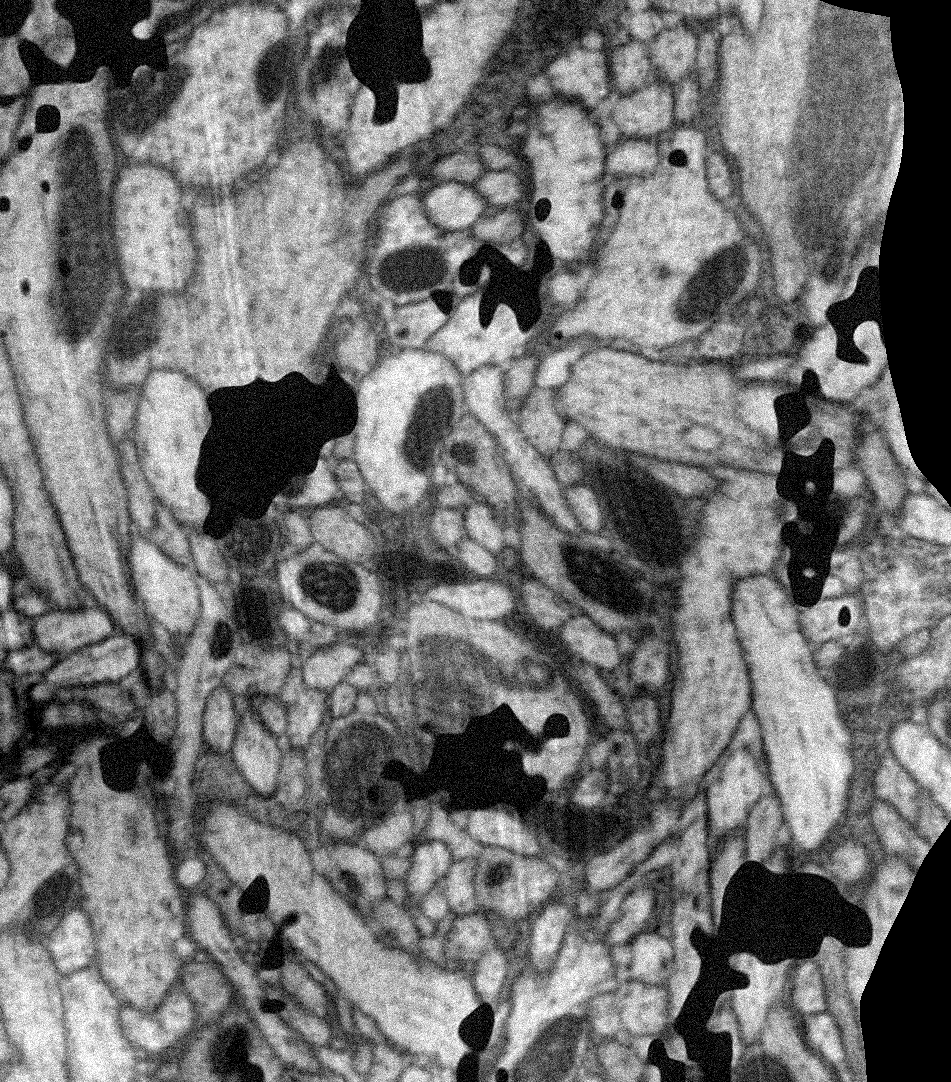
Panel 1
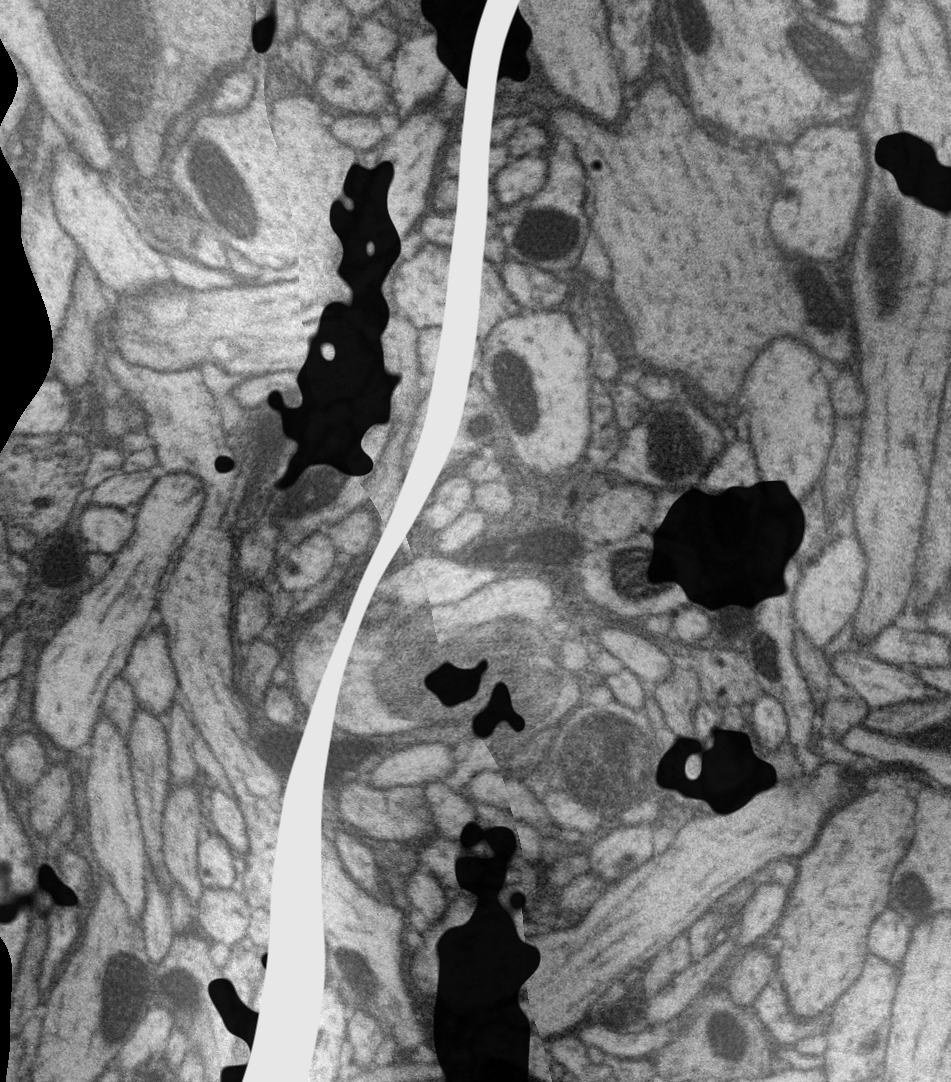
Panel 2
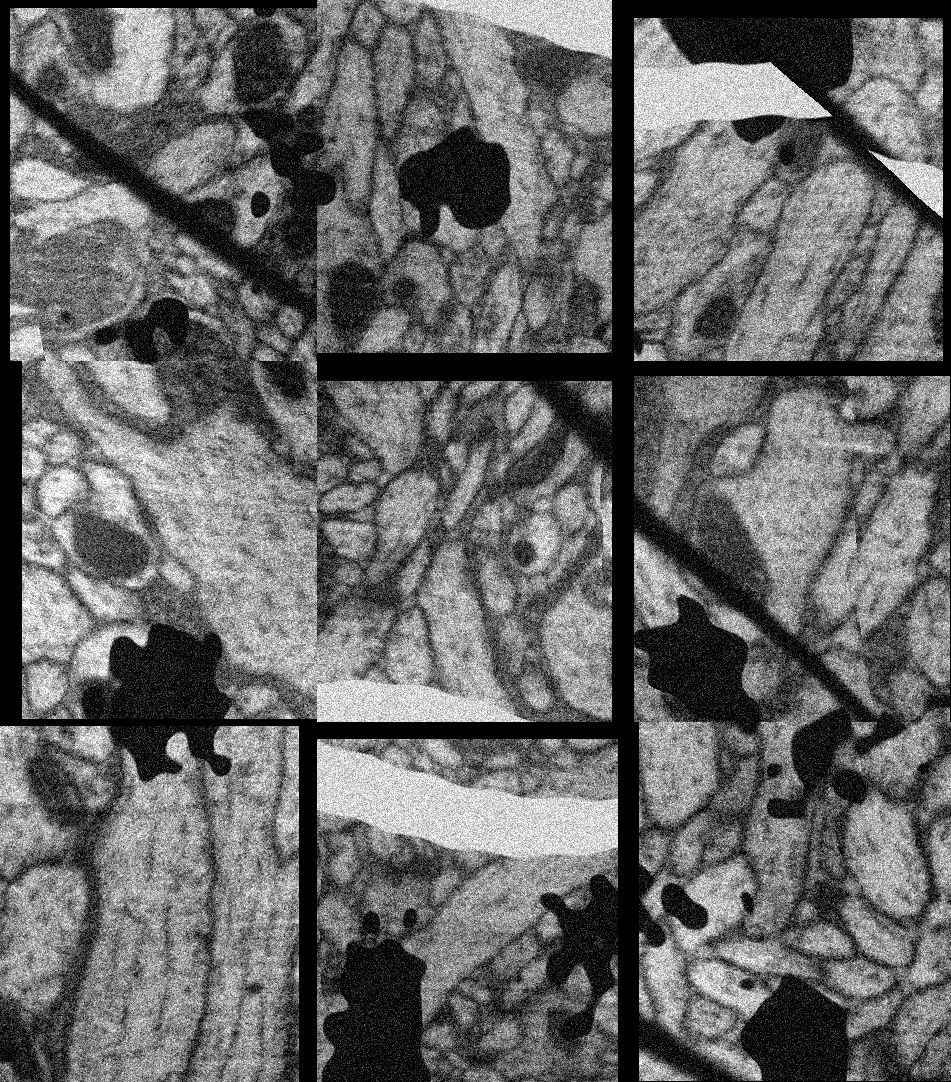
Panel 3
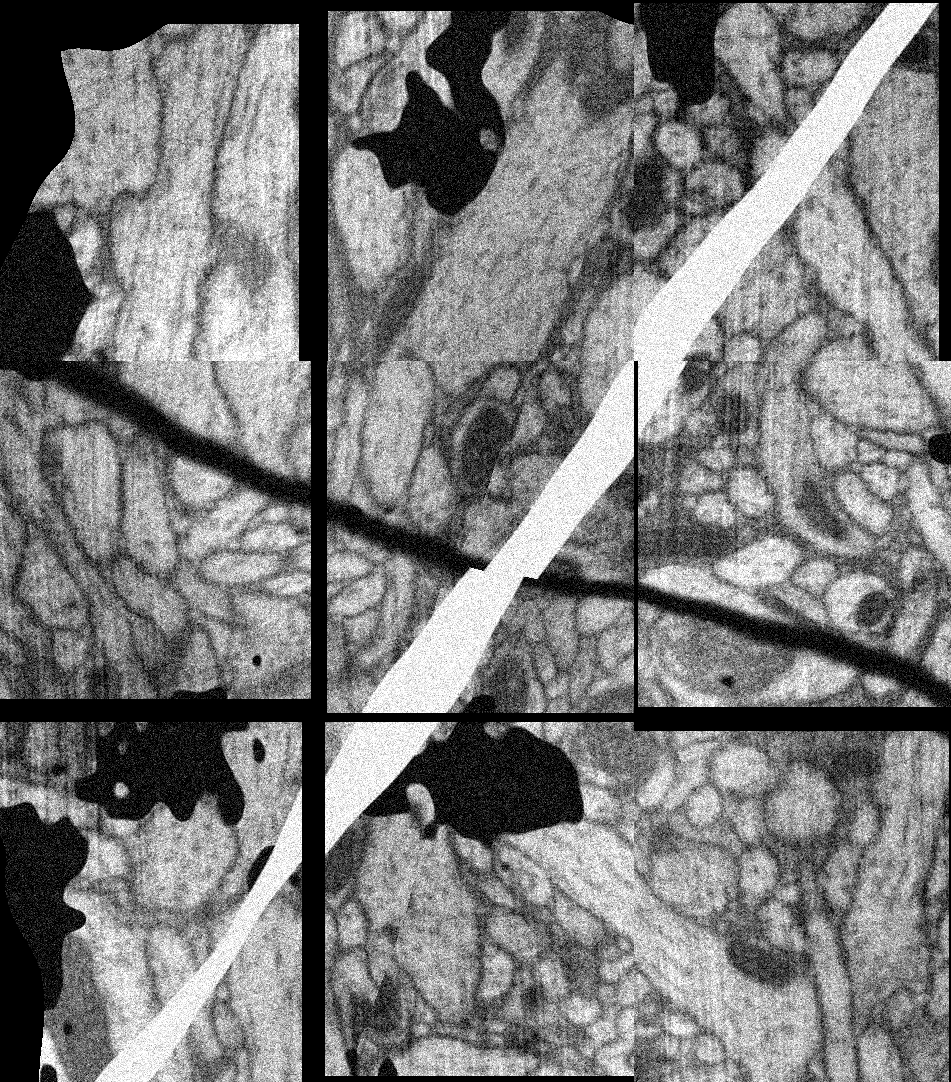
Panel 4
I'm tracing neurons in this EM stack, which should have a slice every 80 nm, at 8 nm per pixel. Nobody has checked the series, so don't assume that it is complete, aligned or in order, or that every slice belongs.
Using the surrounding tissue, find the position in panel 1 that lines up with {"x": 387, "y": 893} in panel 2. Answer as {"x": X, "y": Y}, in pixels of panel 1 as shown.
{"x": 525, "y": 958}

